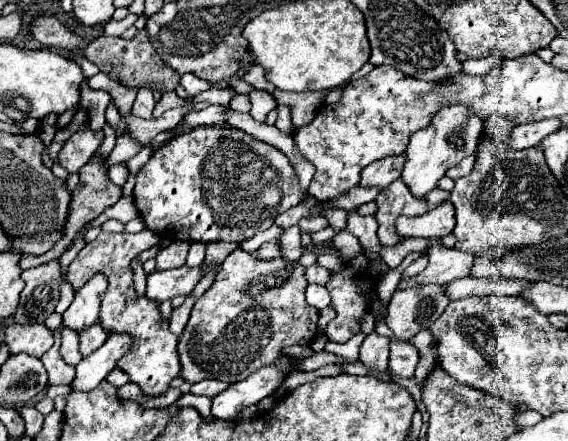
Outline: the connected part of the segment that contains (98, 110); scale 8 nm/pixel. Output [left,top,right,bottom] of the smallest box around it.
[81,78,111,130]

